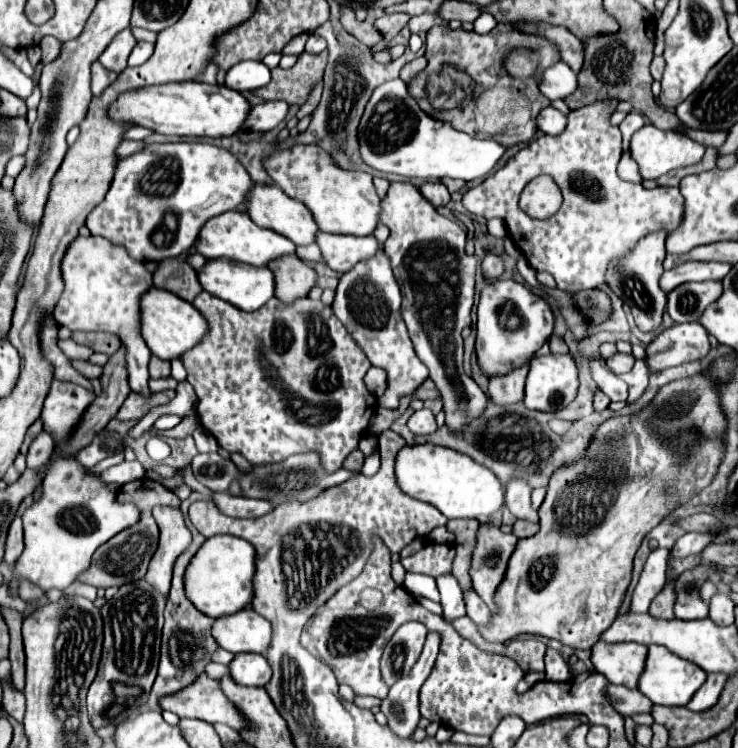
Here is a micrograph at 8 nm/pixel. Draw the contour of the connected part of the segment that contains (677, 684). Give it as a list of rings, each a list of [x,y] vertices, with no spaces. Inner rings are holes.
[[[652,645],[652,647],[648,647],[646,669],[644,669],[644,677],[640,677],[638,689],[654,705],[680,707],[680,705],[686,705],[692,699],[692,695],[702,687],[704,681],[706,681],[706,673],[698,665],[694,665],[694,663],[690,663],[690,661],[674,655],[672,651],[668,651],[662,645]]]

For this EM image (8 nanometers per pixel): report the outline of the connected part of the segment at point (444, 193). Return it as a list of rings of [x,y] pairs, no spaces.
[[[426,181],[420,185],[420,193],[434,205],[434,207],[440,207],[440,205],[446,205],[450,201],[450,193],[446,189],[446,185],[442,181]]]

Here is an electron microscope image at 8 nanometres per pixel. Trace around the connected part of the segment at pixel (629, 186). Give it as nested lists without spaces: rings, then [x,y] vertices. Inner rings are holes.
[[[602,99],[570,111],[564,133],[560,133],[558,137],[542,135],[534,139],[528,147],[518,151],[502,169],[498,169],[492,177],[486,177],[478,187],[470,189],[462,197],[462,205],[470,213],[482,217],[502,217],[506,221],[510,239],[524,253],[530,267],[534,267],[534,271],[538,273],[550,273],[556,279],[558,289],[562,291],[572,293],[604,285],[606,271],[612,261],[618,261],[624,255],[632,253],[634,245],[654,231],[664,229],[666,233],[672,233],[676,227],[680,227],[684,219],[684,199],[676,187],[668,187],[668,191],[648,191],[640,183],[628,183],[618,177],[616,167],[622,157],[622,135],[620,129],[610,123],[616,107],[618,99]],[[538,175],[550,175],[564,197],[562,207],[548,219],[532,219],[518,205],[524,185]]]

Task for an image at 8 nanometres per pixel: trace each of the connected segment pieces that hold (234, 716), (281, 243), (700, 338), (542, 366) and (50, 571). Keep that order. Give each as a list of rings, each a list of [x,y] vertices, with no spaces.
[[[206,673],[180,695],[168,695],[160,699],[162,709],[176,713],[178,717],[202,719],[206,723],[224,723],[236,731],[248,729],[248,719],[236,705],[224,695],[220,683]]]
[[[228,211],[228,213],[208,219],[200,231],[200,243],[196,245],[196,249],[206,259],[226,257],[226,259],[248,263],[254,267],[266,267],[270,261],[278,257],[296,253],[296,245],[290,239],[282,237],[280,233],[272,229],[258,227],[246,213],[240,213],[240,211]]]
[[[700,323],[674,325],[662,331],[648,347],[648,371],[656,373],[666,367],[692,363],[710,353],[708,331]]]
[[[572,355],[534,357],[526,377],[524,403],[536,411],[566,407],[578,393],[578,367]]]
[[[60,459],[42,481],[40,501],[34,501],[24,513],[24,551],[14,565],[10,579],[10,595],[18,597],[20,579],[48,589],[66,589],[80,573],[90,567],[94,551],[110,537],[120,533],[130,523],[136,523],[136,505],[116,503],[116,495],[110,493],[98,477],[88,475],[84,467],[72,459]]]

